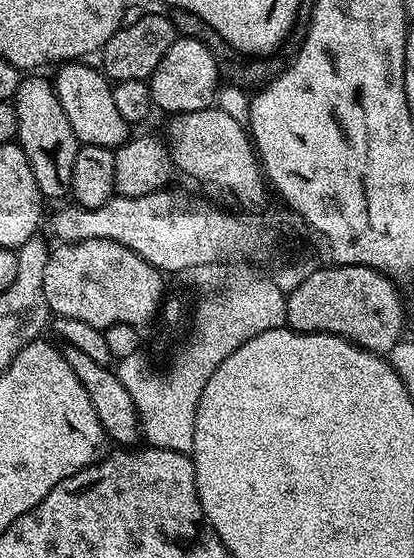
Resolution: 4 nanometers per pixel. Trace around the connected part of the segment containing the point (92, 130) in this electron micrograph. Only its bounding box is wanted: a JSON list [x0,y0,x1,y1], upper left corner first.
[55,59,131,149]

